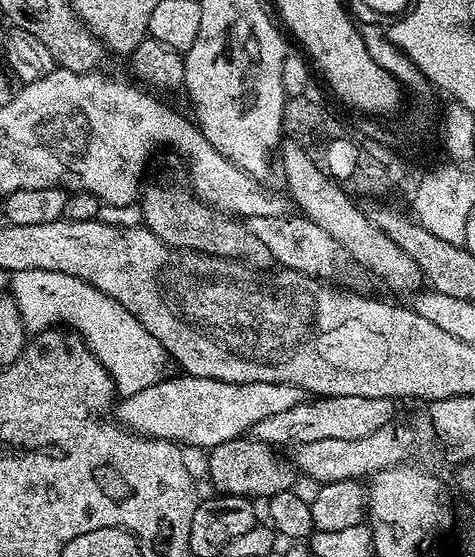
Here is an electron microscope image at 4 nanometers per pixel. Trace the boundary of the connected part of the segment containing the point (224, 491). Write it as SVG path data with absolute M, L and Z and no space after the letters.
M240 438L221 442L206 453L207 476L216 493L225 496L245 496L266 498L273 494L291 491L291 483L297 475L290 459L278 460L276 449L270 444L262 444L254 438Z

